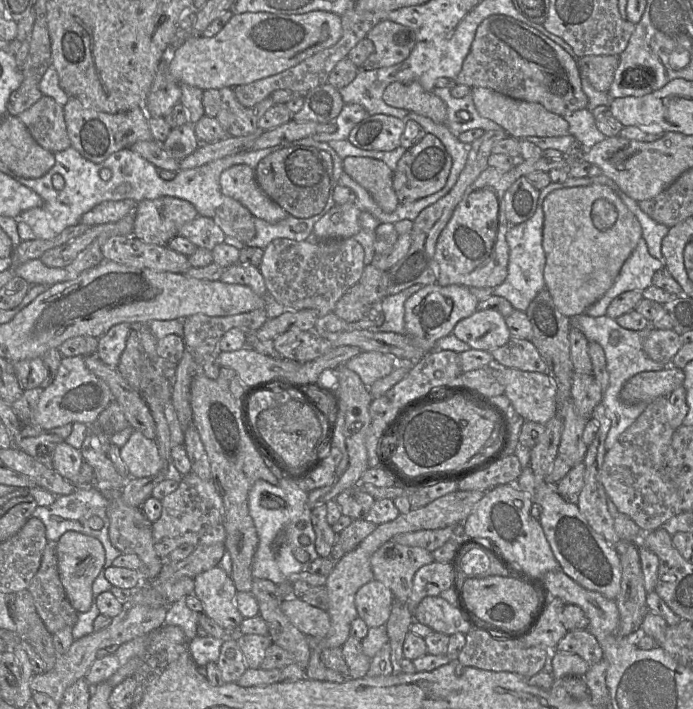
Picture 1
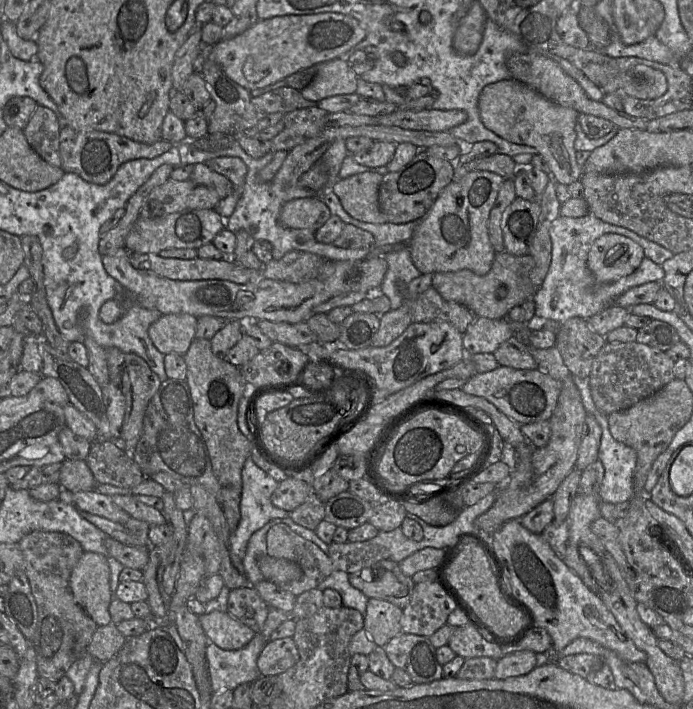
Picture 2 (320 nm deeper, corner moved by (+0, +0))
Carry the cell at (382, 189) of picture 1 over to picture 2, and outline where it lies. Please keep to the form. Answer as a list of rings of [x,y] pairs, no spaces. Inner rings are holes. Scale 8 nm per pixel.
[[[368,171],[339,179],[333,186],[346,212],[356,220],[381,224],[387,222],[379,207],[379,188],[383,176]]]

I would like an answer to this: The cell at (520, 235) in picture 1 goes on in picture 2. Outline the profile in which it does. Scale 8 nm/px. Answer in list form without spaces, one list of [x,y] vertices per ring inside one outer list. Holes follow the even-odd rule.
[[[592,213],[578,218],[560,215],[551,223],[549,228],[552,241],[551,264],[543,284],[532,297],[535,303],[535,316],[558,323],[573,317],[588,320],[612,306],[627,290],[651,281],[663,281],[665,276],[663,267],[645,256],[632,274],[613,283],[598,282],[587,266],[587,258],[595,240],[606,233],[624,235],[637,243],[637,234],[623,228],[619,229],[618,226],[604,222]]]

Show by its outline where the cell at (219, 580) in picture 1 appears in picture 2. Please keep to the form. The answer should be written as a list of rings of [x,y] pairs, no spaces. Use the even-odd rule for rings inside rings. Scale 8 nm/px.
[[[212,611],[199,616],[199,619],[208,640],[223,650],[241,649],[256,635],[227,612]]]

